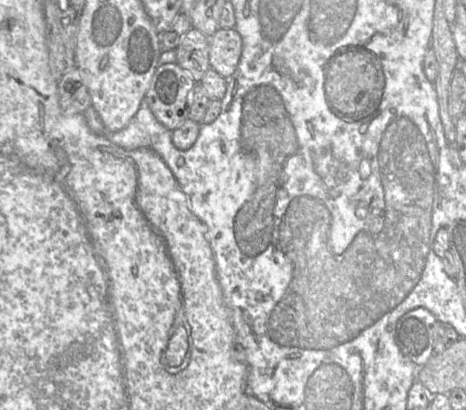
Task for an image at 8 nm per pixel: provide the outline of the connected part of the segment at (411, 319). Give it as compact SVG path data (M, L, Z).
M426 308L405 313L397 322L395 340L403 355L417 366L425 365L434 355L438 320Z

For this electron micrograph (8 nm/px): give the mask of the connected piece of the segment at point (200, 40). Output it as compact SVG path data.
M191 28L181 38L176 47L177 64L185 70L196 83L199 83L209 70L210 38L195 28Z

